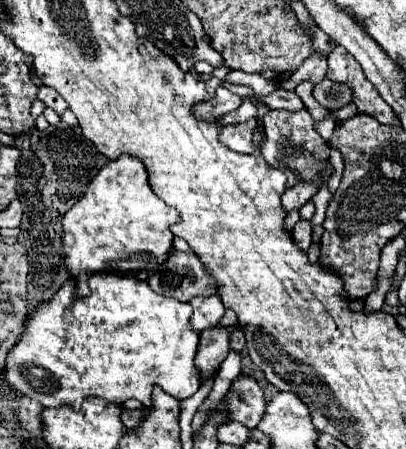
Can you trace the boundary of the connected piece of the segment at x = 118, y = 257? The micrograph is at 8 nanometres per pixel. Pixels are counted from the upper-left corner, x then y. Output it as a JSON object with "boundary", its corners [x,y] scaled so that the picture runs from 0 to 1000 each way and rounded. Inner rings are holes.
{"boundary":[[[296,347],[281,361],[261,361],[256,374],[222,401],[207,437],[158,477],[153,486],[153,548],[163,566],[163,597],[177,624],[187,624],[187,664],[207,664],[222,655],[217,619],[236,606],[286,610],[286,615],[330,615],[330,619],[365,619],[394,597],[394,584],[404,584],[404,566],[424,557],[424,521],[419,503],[438,494],[433,468],[409,459],[404,445],[384,441],[374,432],[374,419],[365,414],[365,388],[345,356],[325,347]]]}

